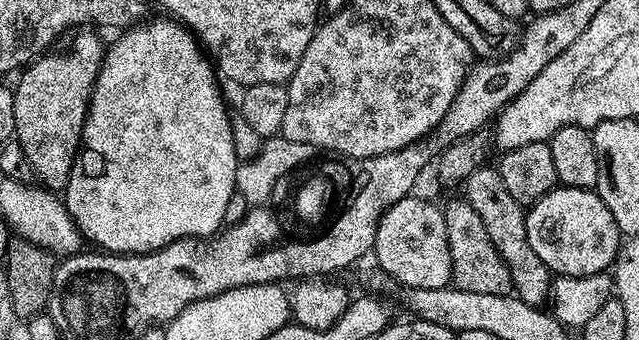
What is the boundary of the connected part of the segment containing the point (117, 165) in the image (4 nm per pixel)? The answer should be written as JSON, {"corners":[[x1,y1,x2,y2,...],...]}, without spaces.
{"corners":[[173,19,165,21,146,20,131,29,124,30,114,45,105,51,105,58,89,100,89,113,85,117,85,126,81,132,81,148,71,167,69,183,63,190,63,200,71,219,77,224,82,238,90,246,107,253,153,253,156,249,167,247,184,237,214,236,225,225,224,211,227,201,237,187,238,159,235,155,235,143,231,139,231,114,225,110,225,101,221,98,221,89,217,86,218,74,215,65,207,56,206,50,199,44,184,25]]}

